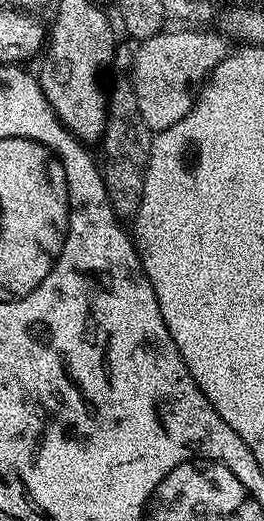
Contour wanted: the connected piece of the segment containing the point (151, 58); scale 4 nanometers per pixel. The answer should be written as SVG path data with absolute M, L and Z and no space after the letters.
M174 29L158 33L141 42L132 53L132 80L136 91L136 103L140 103L140 115L151 131L167 129L172 123L180 123L190 113L196 96L195 87L201 86L212 70L224 60L228 52L227 38L221 32L197 33L194 29Z

